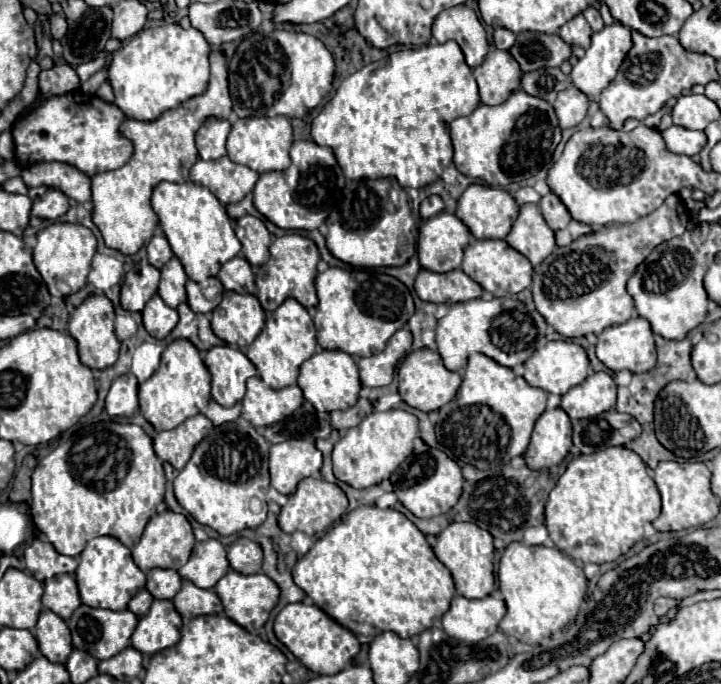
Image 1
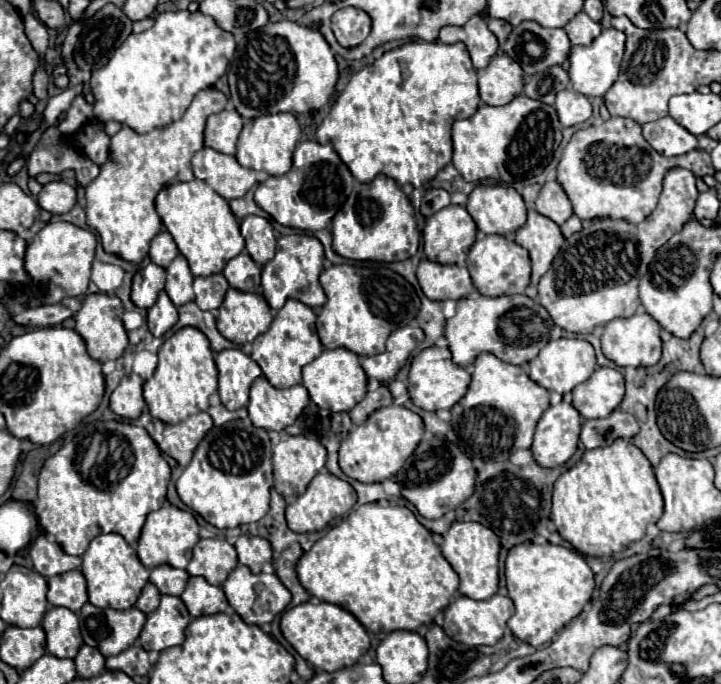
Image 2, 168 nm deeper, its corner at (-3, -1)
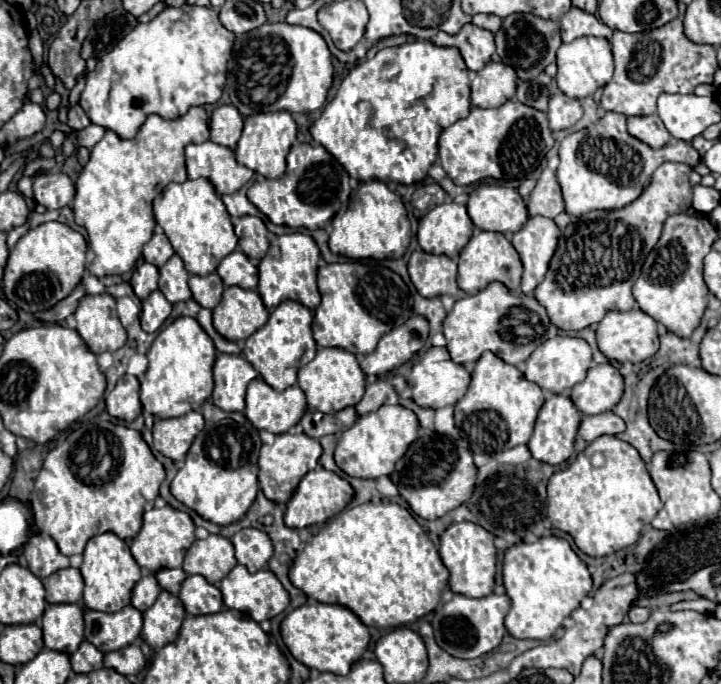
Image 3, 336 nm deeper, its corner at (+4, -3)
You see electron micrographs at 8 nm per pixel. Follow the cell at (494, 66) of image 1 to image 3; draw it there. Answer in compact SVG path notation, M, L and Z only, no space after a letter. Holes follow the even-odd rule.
M488 62L472 74L472 104L480 108L496 108L516 94L516 74L502 62Z

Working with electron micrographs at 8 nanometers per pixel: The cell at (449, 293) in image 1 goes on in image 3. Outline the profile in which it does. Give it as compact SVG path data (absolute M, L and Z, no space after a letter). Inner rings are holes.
M416 250L408 260L408 274L418 294L424 298L458 292L456 264L448 256L436 256L424 250Z

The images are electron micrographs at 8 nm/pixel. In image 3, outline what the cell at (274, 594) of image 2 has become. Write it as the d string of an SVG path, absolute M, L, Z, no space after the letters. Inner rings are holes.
M238 564L230 570L230 574L220 582L220 592L222 592L222 598L224 598L224 604L228 608L234 608L234 610L240 610L244 612L246 616L250 616L252 620L256 622L262 622L262 620L268 620L268 618L274 618L276 614L280 614L288 604L290 604L290 598L288 598L288 592L284 590L284 586L278 582L278 578L274 576L272 570L258 570L258 572L248 572L246 566Z

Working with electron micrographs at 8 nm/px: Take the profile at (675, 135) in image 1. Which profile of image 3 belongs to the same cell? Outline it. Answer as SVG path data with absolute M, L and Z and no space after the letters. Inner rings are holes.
M652 114L652 116L630 116L626 126L634 138L646 142L652 148L662 148L672 138L656 114Z

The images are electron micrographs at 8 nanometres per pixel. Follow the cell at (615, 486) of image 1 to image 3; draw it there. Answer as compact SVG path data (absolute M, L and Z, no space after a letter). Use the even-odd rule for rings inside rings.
M600 436L590 442L572 464L548 480L548 520L554 528L568 532L588 556L608 556L634 544L660 508L656 486L638 450L616 436Z

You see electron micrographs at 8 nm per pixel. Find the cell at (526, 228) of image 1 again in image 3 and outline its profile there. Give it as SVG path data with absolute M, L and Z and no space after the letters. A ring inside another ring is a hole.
M530 216L522 230L512 234L512 246L524 264L522 292L530 296L548 272L558 244L558 226L544 216Z

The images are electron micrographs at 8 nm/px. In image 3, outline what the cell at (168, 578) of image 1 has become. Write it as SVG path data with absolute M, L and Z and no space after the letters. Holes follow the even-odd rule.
M182 568L160 570L160 572L156 572L156 580L158 580L158 584L160 584L164 590L172 592L172 594L178 594L180 584L186 580L186 576L188 576L188 574L186 574Z

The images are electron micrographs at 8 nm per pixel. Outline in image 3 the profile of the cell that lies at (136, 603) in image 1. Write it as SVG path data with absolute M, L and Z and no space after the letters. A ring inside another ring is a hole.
M150 572L150 574L142 576L138 580L138 584L134 586L134 590L132 590L132 606L138 608L140 612L144 612L144 610L148 610L156 602L160 592L162 592L162 588L158 586L154 574Z

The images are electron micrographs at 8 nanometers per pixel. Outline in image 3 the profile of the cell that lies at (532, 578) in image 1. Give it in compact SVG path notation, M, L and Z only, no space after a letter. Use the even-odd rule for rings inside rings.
M556 536L540 538L534 544L520 542L508 548L502 576L506 594L512 598L510 612L506 614L506 628L514 638L550 640L564 618L568 618L592 590L592 578L586 564L572 550L568 540Z

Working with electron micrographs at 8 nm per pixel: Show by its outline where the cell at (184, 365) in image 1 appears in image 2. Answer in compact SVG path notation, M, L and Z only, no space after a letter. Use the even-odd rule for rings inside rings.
M181 328L159 348L159 366L143 384L151 416L165 424L179 424L191 414L209 408L209 396L217 392L217 366L207 336L197 328Z

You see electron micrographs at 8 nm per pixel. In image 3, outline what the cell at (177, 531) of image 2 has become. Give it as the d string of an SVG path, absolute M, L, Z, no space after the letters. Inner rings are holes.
M168 504L164 508L152 508L144 514L142 530L138 532L138 536L130 544L132 556L148 572L158 572L162 568L180 568L182 562L184 562L186 550L196 540L194 538L194 528L196 526L194 526L192 518L182 510L176 510Z

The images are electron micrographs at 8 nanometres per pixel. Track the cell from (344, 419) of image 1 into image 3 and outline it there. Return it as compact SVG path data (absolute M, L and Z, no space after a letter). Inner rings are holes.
M386 380L368 384L362 402L356 404L356 410L358 410L358 414L368 414L368 412L378 410L382 404L398 404L398 394L396 394L394 386L388 384Z

